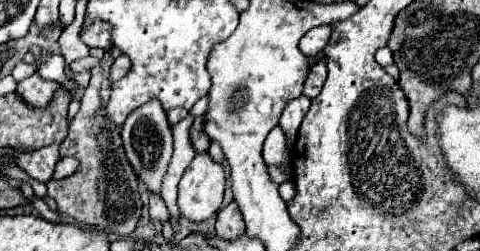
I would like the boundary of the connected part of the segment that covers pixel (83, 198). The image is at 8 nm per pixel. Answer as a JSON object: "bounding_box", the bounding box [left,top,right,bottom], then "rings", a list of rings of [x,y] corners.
{"bounding_box":[48,49,140,235],"rings":[[[110,49],[104,53],[100,63],[90,69],[90,85],[80,99],[80,111],[70,123],[68,137],[60,145],[60,155],[76,157],[80,161],[80,169],[60,181],[48,183],[48,197],[52,197],[58,205],[58,213],[66,213],[80,223],[98,227],[106,233],[130,235],[140,219],[140,193],[138,193],[138,177],[128,163],[120,139],[118,127],[110,125],[102,117],[102,109],[110,99],[110,79],[108,71],[114,63]]]}

